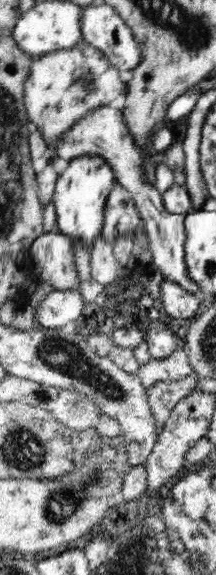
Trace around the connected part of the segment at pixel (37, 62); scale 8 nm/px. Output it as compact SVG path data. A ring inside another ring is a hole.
M84 40L72 49L33 57L23 89L23 101L31 130L38 130L46 143L43 162L53 164L58 159L56 150L61 138L72 132L80 119L90 116L99 108L122 105L129 93L129 85L122 81L120 71L111 65L106 56Z

